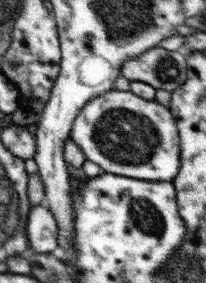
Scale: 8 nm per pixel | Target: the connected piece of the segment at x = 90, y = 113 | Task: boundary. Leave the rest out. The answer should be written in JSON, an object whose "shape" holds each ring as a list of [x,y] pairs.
{"shape":[[[113,89],[91,100],[75,118],[70,137],[87,160],[109,174],[172,182],[181,167],[181,147],[174,116],[155,99],[146,100],[130,91]]]}

